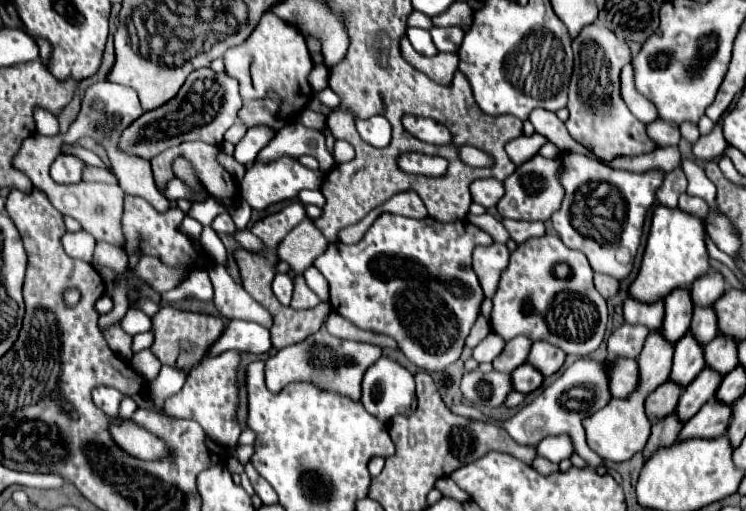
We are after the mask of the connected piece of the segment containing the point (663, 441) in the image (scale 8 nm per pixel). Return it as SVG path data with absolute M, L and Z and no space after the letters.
M669 413L667 417L659 419L653 427L651 427L651 437L645 445L645 459L649 459L653 455L653 451L659 447L659 445L671 445L677 437L679 437L679 431L683 429L683 421L677 417L677 413Z

